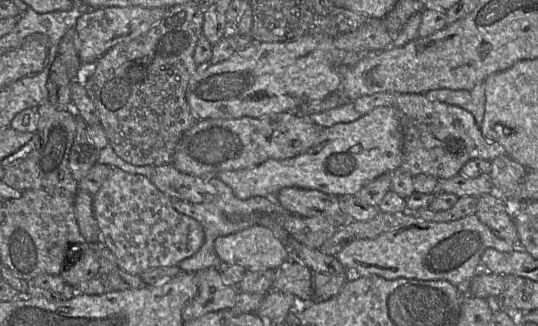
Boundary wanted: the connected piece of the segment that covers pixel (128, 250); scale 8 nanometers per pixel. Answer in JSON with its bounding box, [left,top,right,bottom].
[93,168,205,276]

